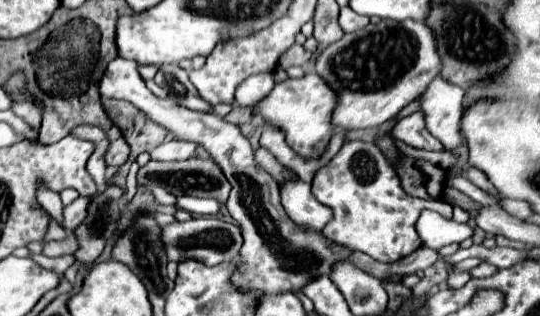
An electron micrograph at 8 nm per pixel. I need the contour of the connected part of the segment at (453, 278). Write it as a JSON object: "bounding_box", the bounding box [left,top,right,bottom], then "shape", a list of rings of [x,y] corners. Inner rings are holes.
{"bounding_box":[447,265,471,289],"shape":[[[451,265],[451,267],[447,267],[447,273],[447,283],[452,289],[463,287],[463,285],[471,279],[471,273],[469,273],[469,271],[457,271],[453,265]]]}

